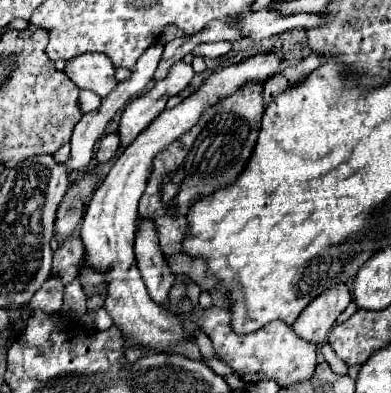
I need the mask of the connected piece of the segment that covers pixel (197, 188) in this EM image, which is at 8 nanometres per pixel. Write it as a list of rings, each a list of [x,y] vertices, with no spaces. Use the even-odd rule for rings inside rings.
[[[247,85],[239,95],[223,101],[223,113],[215,117],[217,121],[211,121],[209,143],[175,143],[155,157],[155,171],[139,201],[139,215],[155,219],[161,249],[175,275],[203,277],[203,261],[191,261],[181,249],[183,233],[187,231],[187,209],[199,193],[213,193],[223,185],[231,185],[237,173],[243,171],[247,157],[255,147],[263,111],[261,85]]]

